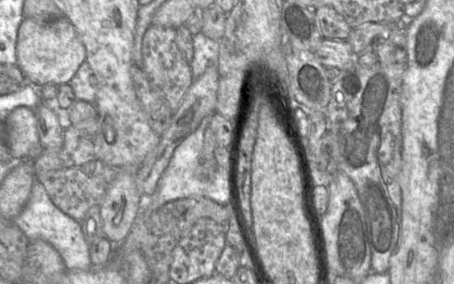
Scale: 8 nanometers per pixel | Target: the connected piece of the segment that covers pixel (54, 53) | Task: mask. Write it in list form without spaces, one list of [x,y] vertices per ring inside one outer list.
[[[65,16],[54,21],[24,18],[18,30],[16,53],[16,65],[27,82],[35,87],[68,84],[86,58],[85,48],[74,26]]]

